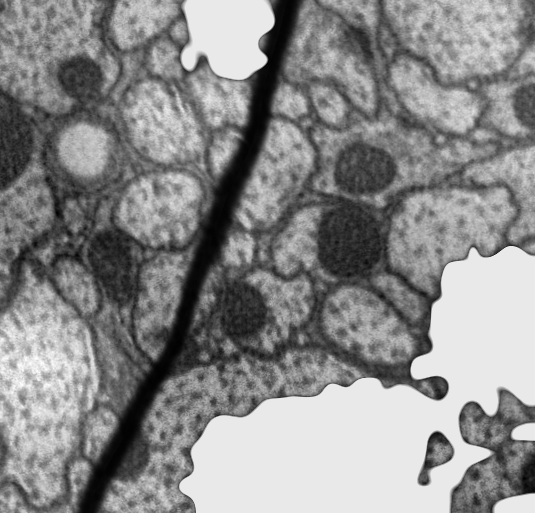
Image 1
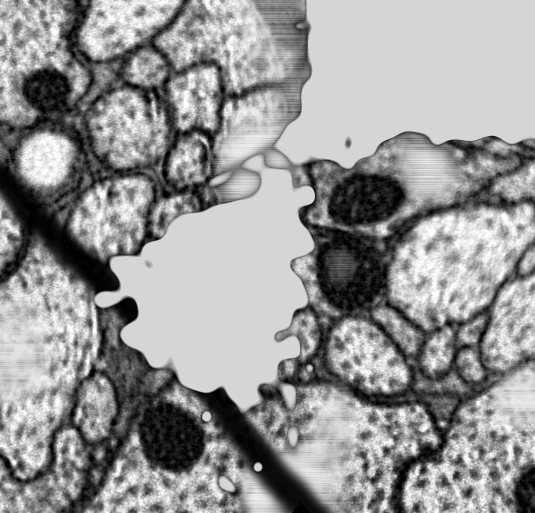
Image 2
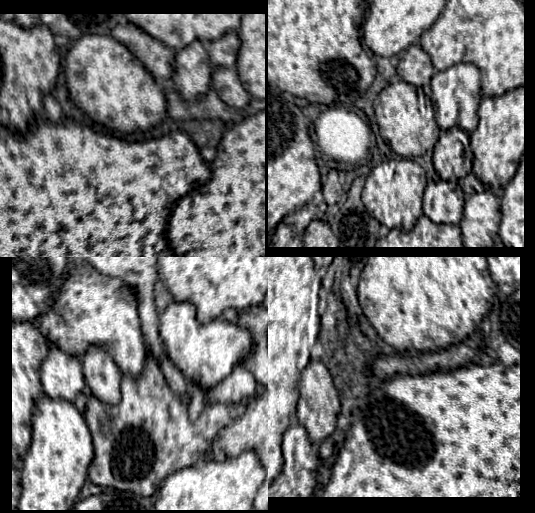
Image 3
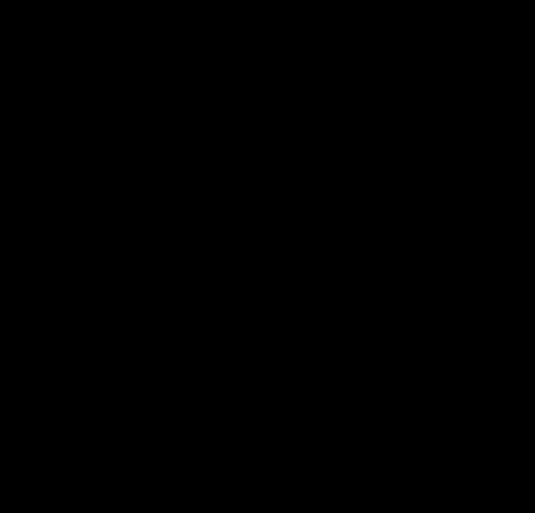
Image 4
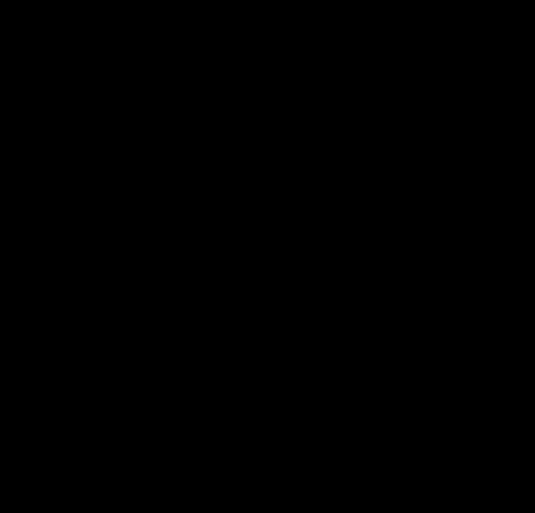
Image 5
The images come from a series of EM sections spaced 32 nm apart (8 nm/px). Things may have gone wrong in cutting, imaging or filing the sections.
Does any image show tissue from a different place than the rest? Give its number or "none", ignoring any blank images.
none

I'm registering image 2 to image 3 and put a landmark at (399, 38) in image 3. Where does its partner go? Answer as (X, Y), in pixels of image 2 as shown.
(123, 40)

